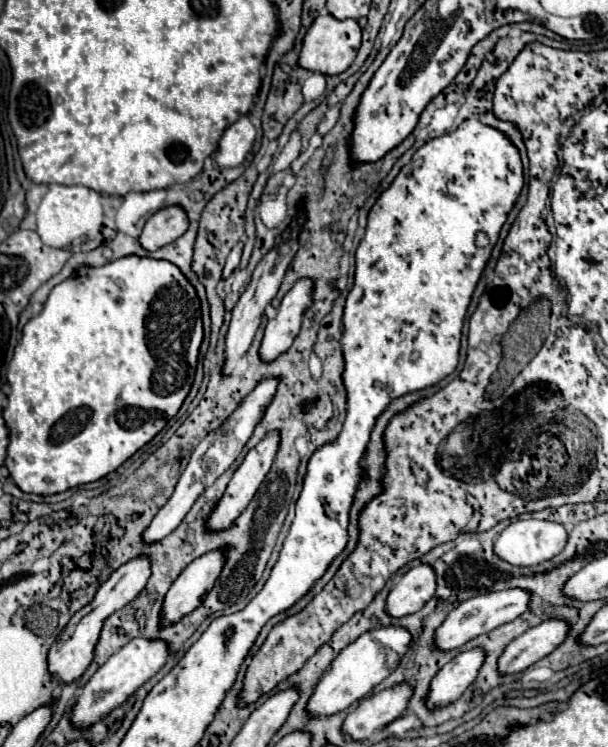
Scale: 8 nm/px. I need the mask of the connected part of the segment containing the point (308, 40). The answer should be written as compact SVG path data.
M331 14L317 16L303 38L299 66L305 70L311 70L311 72L321 72L325 76L341 74L353 64L359 44L361 44L361 28L355 20L337 20Z

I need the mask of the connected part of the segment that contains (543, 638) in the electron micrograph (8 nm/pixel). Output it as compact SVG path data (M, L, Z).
M545 620L515 638L499 656L499 674L517 674L551 654L567 636L569 626L561 620Z

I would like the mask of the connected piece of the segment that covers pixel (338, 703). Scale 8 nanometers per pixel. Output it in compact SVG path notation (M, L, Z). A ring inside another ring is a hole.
M395 626L373 628L361 634L355 642L351 642L347 648L343 648L337 654L337 658L331 662L331 668L315 684L313 694L307 702L309 716L321 718L321 716L337 714L349 708L353 702L371 694L371 690L397 668L401 656L407 652L409 642L411 642L411 634L405 628L395 628Z

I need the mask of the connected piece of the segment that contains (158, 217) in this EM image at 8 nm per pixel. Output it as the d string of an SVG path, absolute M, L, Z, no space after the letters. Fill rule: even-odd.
M167 206L147 220L139 242L147 252L155 252L177 240L187 230L187 226L187 214L179 206Z

